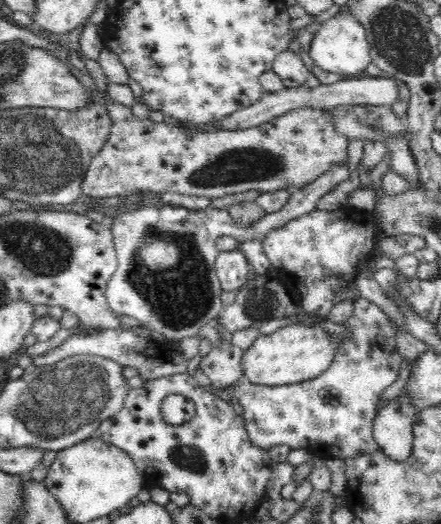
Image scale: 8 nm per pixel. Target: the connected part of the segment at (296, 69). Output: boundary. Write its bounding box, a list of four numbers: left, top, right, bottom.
[271,49,310,88]

